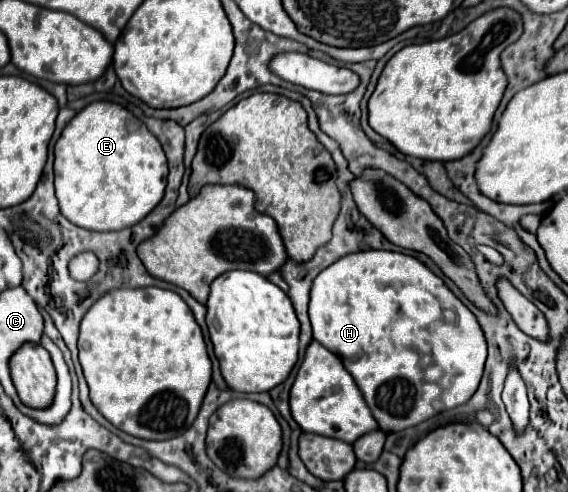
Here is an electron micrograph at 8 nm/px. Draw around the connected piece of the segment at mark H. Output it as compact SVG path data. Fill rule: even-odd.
M393 251L349 253L323 269L311 287L309 319L313 337L333 351L355 379L379 429L385 433L415 427L443 409L453 409L477 391L487 343L475 315L419 259Z

